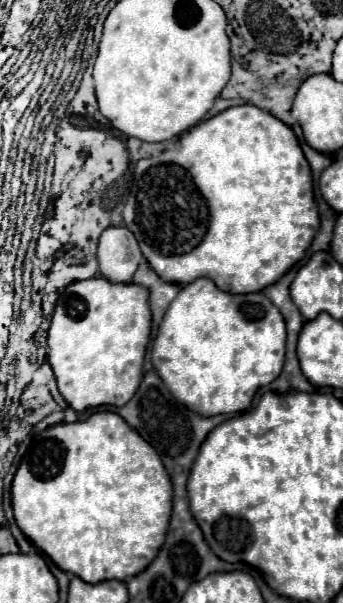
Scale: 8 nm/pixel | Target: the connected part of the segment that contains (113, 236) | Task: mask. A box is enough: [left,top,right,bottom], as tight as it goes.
[97,226,143,282]

